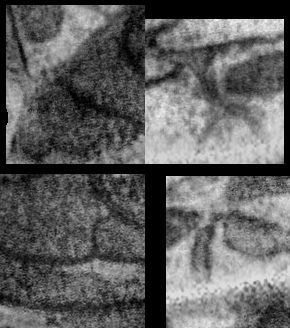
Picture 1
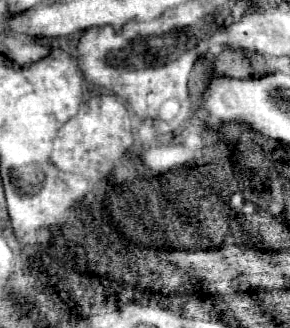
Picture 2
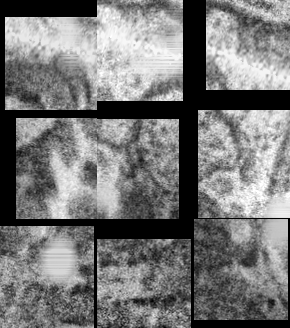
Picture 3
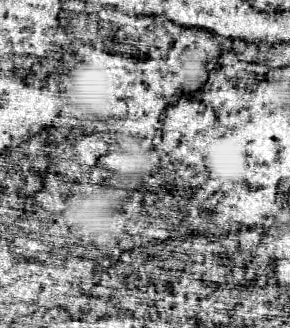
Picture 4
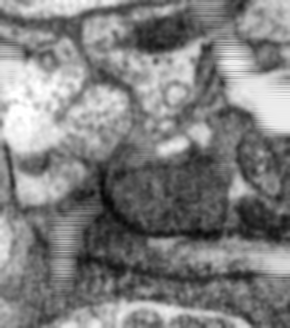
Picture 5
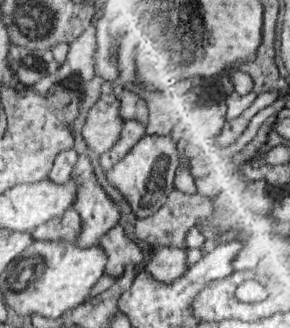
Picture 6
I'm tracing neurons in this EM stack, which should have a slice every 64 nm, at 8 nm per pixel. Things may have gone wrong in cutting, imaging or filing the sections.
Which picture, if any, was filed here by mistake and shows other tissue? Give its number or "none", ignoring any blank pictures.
6

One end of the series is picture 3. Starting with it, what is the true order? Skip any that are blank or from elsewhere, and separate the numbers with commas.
3, 4, 5, 2, 1

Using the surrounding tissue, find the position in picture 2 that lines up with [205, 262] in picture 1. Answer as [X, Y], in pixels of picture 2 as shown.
[196, 83]

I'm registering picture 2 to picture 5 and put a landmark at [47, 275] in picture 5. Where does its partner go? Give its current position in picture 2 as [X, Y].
[48, 293]

